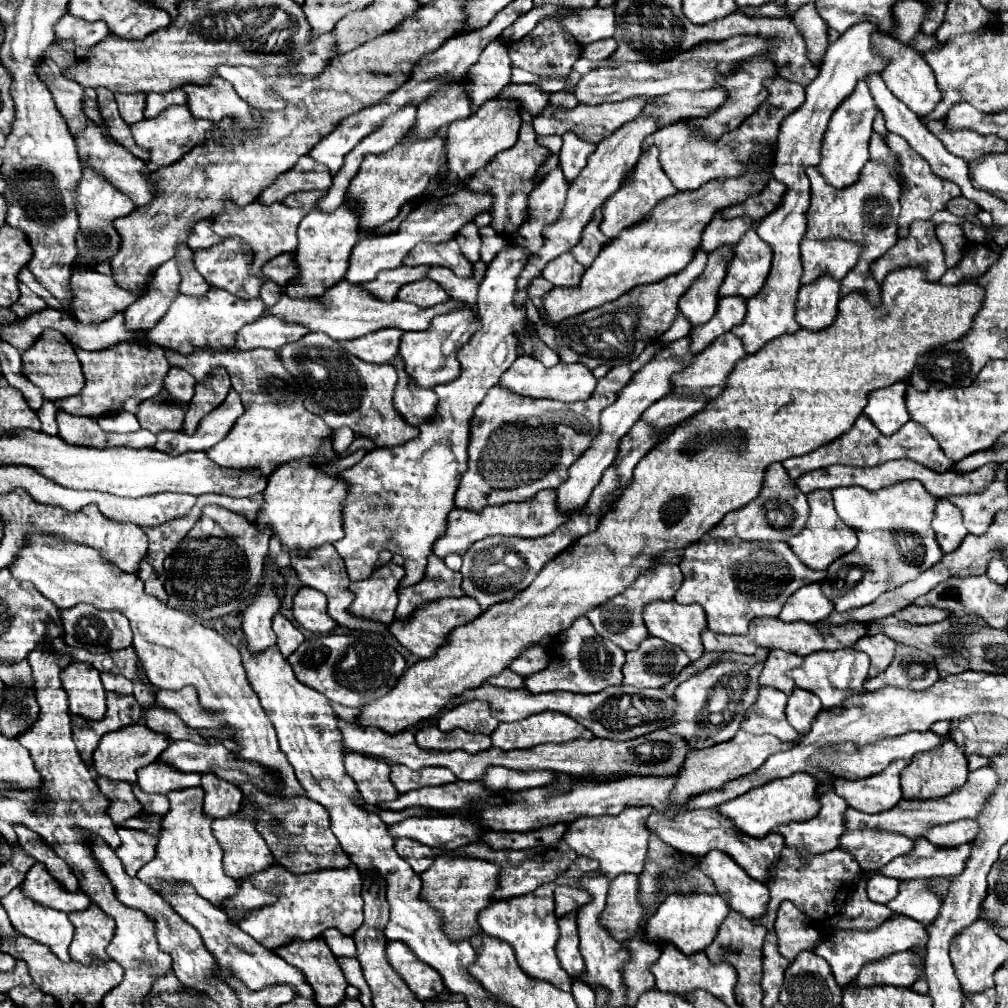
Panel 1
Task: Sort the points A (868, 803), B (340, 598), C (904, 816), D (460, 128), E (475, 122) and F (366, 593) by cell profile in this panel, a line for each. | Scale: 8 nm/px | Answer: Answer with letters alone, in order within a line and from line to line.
A
B
C
D E
F

